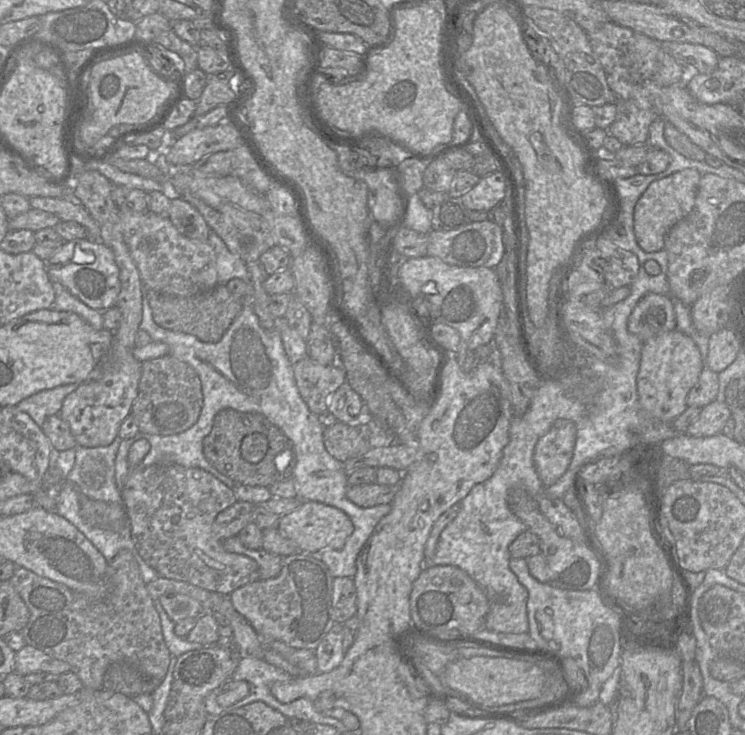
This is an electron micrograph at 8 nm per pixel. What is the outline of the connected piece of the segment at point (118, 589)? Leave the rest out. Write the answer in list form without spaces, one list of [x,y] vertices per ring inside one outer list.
[[[121,549],[107,564],[105,584],[97,592],[78,592],[71,588],[17,567],[9,582],[29,609],[27,625],[20,631],[27,645],[68,663],[88,690],[103,690],[104,676],[113,663],[126,662],[137,668],[153,685],[153,691],[164,679],[170,665],[160,617],[148,594],[139,568],[130,551]]]

